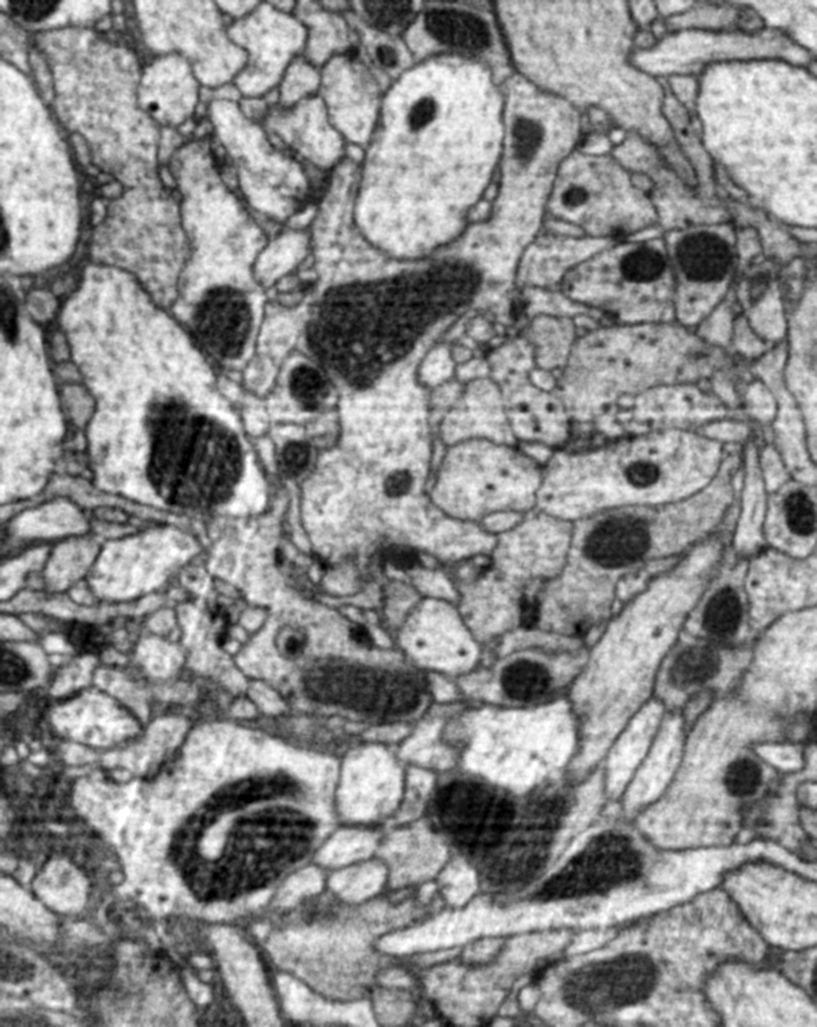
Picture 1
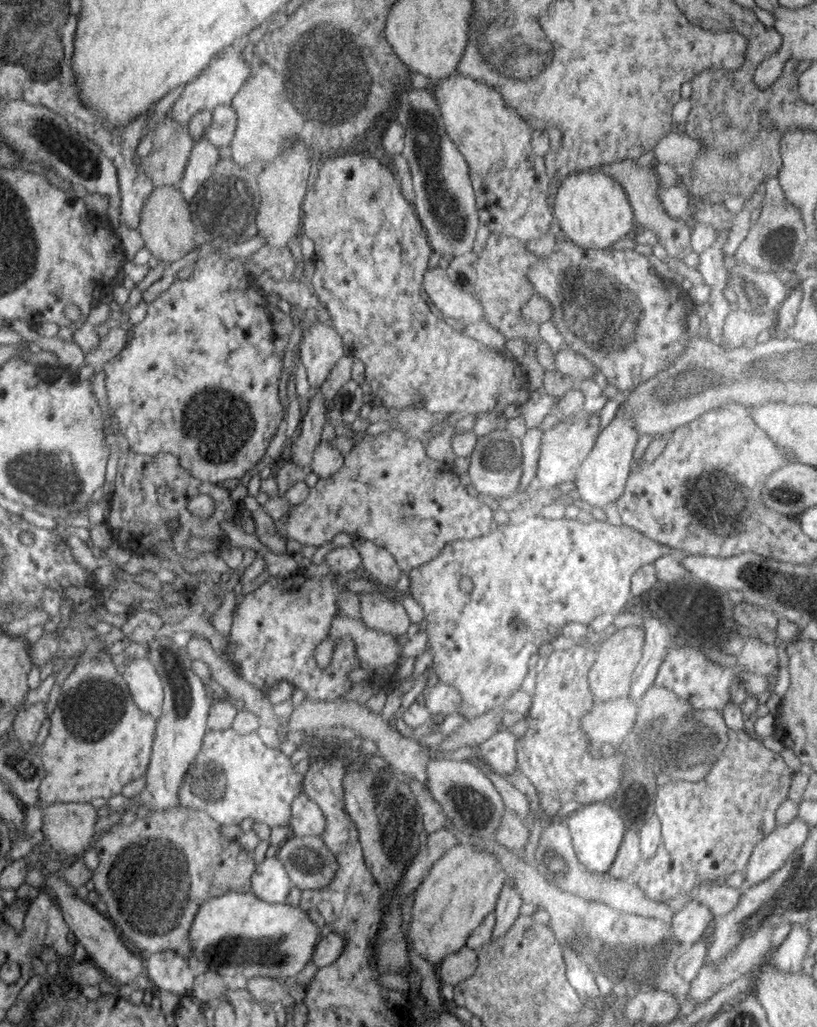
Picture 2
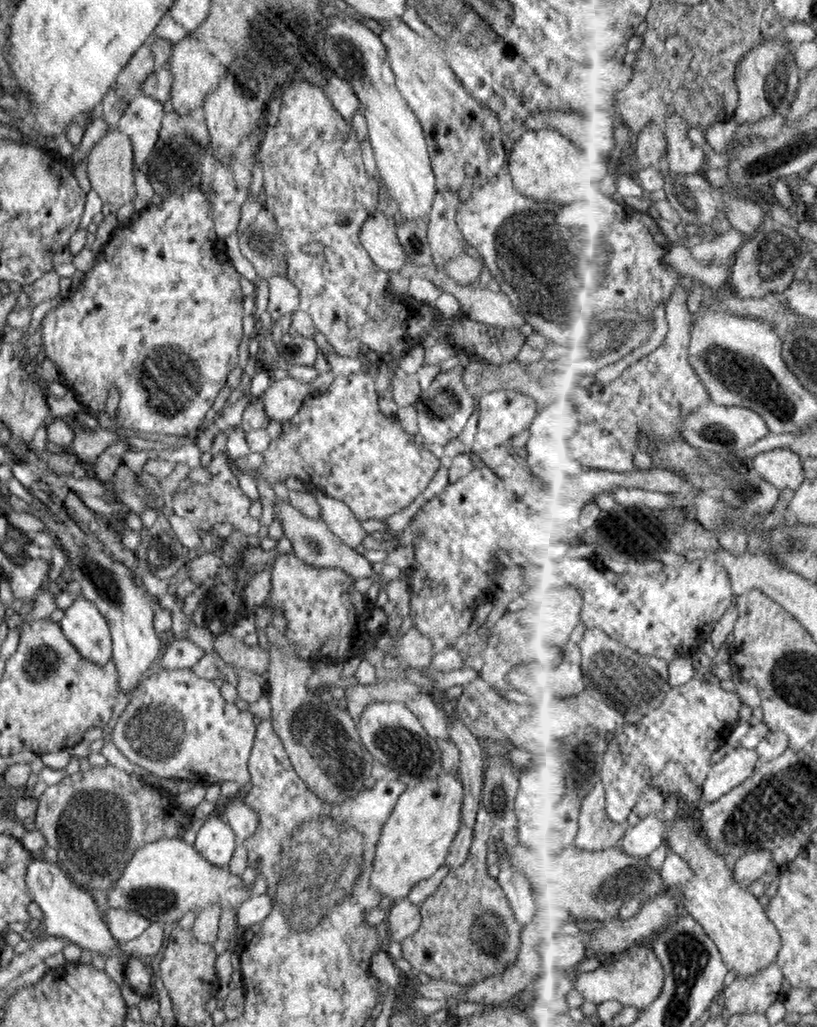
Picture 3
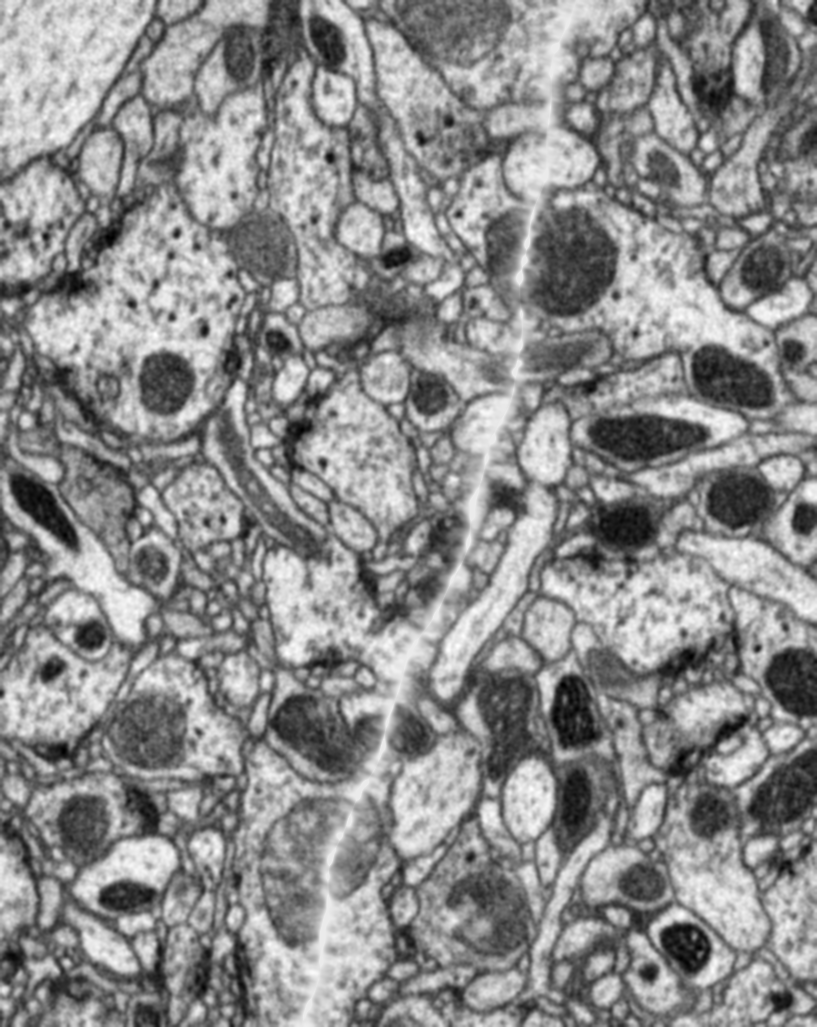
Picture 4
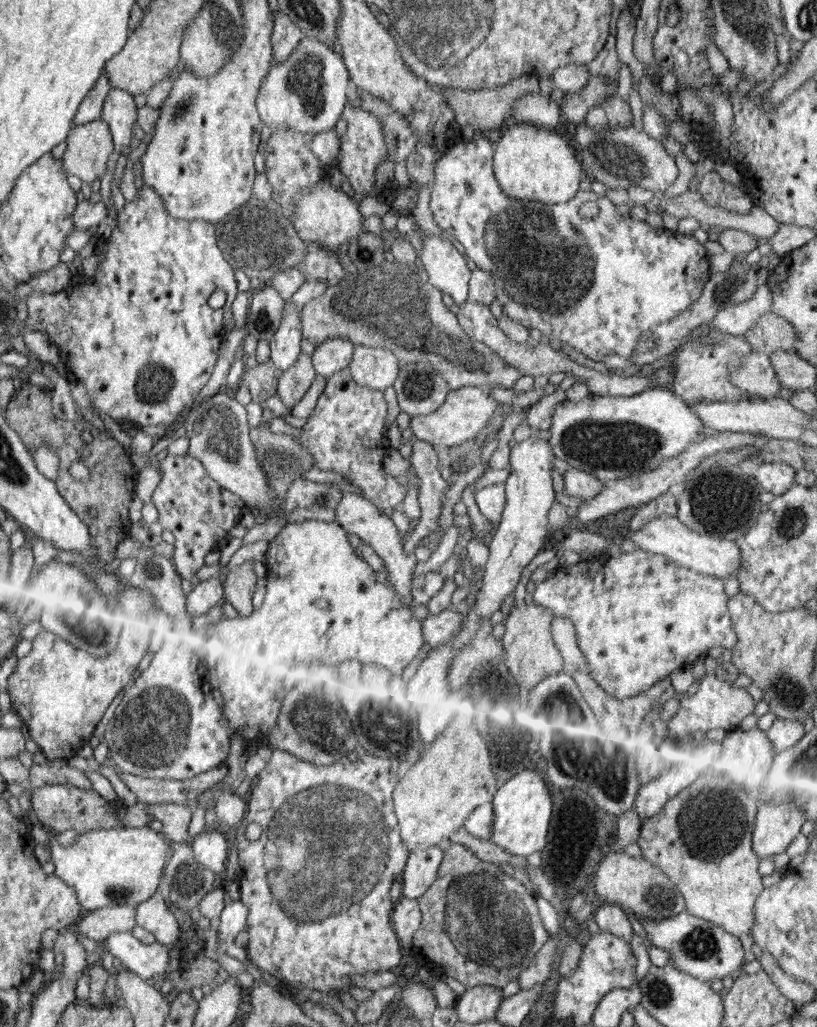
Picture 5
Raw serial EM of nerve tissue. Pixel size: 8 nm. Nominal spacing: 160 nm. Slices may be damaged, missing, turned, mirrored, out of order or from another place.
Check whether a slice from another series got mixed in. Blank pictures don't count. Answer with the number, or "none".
1

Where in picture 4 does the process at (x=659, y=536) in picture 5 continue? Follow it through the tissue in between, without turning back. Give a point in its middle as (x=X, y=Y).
(x=750, y=564)

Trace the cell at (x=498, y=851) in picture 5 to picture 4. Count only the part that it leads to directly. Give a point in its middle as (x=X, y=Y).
(x=527, y=873)

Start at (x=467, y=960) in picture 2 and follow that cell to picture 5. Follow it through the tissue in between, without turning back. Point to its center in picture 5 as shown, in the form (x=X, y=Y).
(x=407, y=917)

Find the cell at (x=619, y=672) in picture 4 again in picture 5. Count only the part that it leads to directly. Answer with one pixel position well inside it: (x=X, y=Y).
(x=564, y=634)

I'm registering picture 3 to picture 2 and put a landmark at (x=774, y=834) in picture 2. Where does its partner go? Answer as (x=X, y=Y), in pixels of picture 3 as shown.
(x=726, y=773)

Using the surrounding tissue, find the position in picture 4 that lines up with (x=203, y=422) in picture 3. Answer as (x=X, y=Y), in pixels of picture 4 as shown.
(x=202, y=421)

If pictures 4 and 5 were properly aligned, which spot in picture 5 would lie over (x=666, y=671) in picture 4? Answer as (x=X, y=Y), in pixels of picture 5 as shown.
(x=657, y=677)

